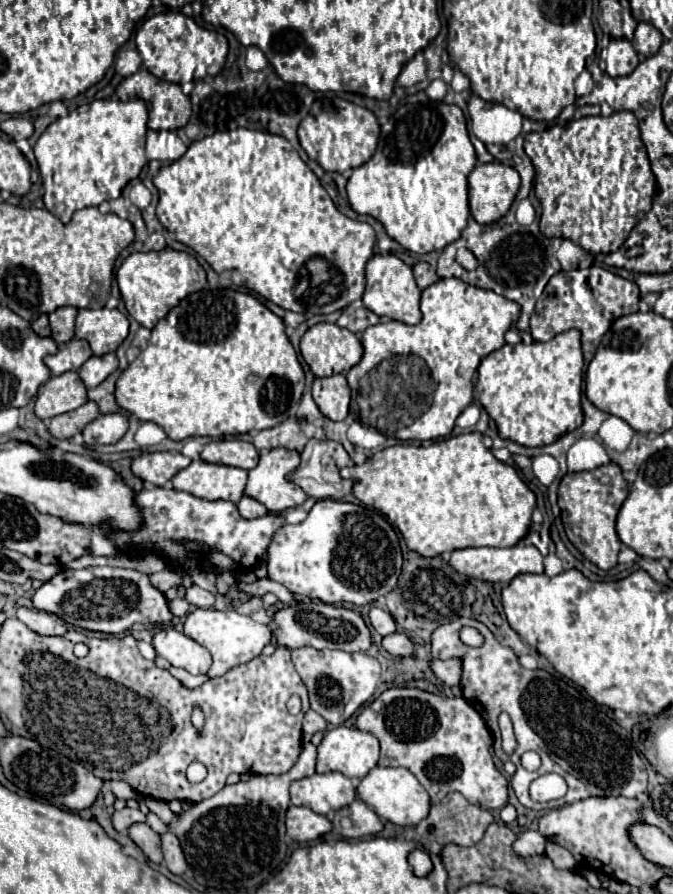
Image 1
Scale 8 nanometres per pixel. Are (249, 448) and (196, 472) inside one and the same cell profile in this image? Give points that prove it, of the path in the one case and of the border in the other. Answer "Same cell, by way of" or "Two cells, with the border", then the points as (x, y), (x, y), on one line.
Two cells, with the border (200, 458), (203, 459), (203, 461), (208, 461), (209, 463), (230, 465), (231, 467), (240, 467), (241, 469), (246, 469), (248, 472)

